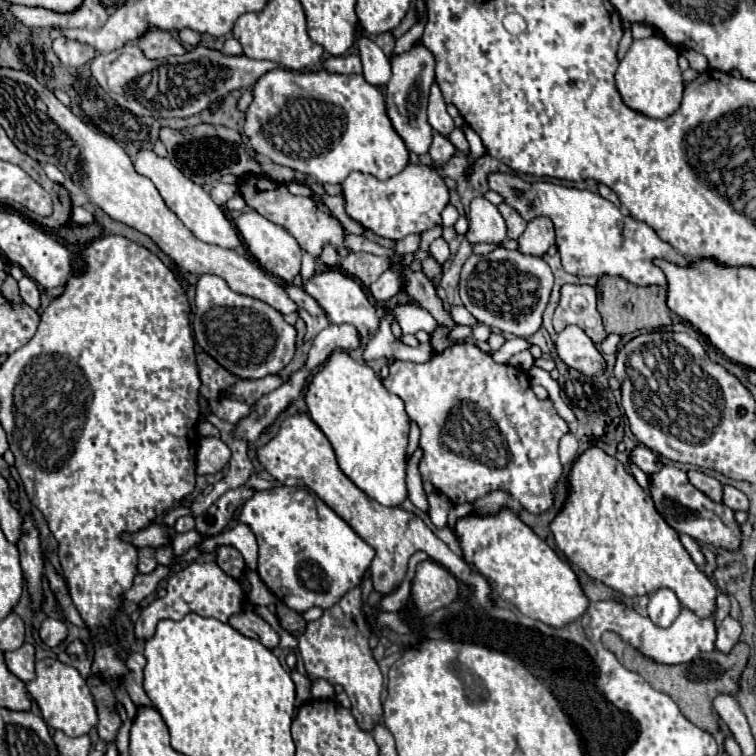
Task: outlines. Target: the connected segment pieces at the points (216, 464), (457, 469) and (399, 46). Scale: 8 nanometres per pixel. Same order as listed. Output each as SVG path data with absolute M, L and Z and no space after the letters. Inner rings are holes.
M208 437L202 439L198 455L196 455L196 473L198 475L214 475L224 469L230 459L230 449L224 441Z
M454 343L450 347L446 347L442 353L434 353L434 357L426 363L412 363L412 361L394 361L390 365L390 375L386 379L382 379L384 387L398 395L404 405L406 405L406 413L410 417L410 421L414 421L418 427L420 427L420 443L418 447L422 449L422 459L420 459L420 475L422 475L422 481L428 481L434 485L434 489L442 491L448 499L452 499L454 505L458 503L472 503L474 499L478 497L484 497L486 493L494 491L494 489L508 489L510 495L514 499L520 501L520 505L530 511L530 513L542 513L546 509L550 509L552 505L552 487L554 483L558 481L558 477L562 475L562 465L558 461L558 441L562 435L568 433L568 425L566 421L556 413L554 409L554 403L550 399L538 399L530 387L530 381L526 377L526 373L522 373L520 369L512 367L512 365L502 365L502 363L496 363L488 353L480 351L476 345L472 343ZM454 447L464 447L462 453L454 453Z
M426 21L416 23L416 25L414 25L414 27L412 27L406 34L396 40L393 55L398 55L412 49L412 43L422 35L422 27L424 27L424 23L426 23Z

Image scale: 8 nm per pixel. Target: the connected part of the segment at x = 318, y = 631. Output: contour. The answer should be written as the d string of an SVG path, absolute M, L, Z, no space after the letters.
M350 589L334 607L326 609L324 615L306 625L306 631L298 639L298 651L302 655L310 681L326 679L342 685L352 701L352 713L364 731L370 731L374 723L382 721L382 673L368 647L370 627L362 611L362 589Z

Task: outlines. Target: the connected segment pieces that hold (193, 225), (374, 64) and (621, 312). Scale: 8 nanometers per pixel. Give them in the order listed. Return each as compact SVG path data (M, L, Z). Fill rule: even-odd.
M140 149L134 157L134 169L136 173L148 177L156 189L160 191L164 203L178 215L178 219L202 241L206 243L214 243L214 245L220 245L220 247L228 247L228 249L238 249L242 243L240 243L240 237L236 233L236 227L226 219L222 207L218 207L210 195L200 187L196 185L194 181L190 181L188 177L184 177L168 157L158 157L154 151L150 149Z
M356 27L356 47L360 51L366 81L384 87L390 79L390 59L382 53L382 49L376 43L372 43L366 37L362 27Z
M602 277L598 283L598 311L602 315L604 327L608 333L632 333L636 329L658 329L662 325L672 323L672 313L666 307L666 289L660 285L648 285L648 287L626 287L626 291L616 289L616 281L612 277Z

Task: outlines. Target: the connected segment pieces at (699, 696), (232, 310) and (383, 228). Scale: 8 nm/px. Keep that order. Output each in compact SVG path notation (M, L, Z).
M606 631L602 635L602 643L606 649L610 649L618 657L618 661L624 667L628 667L630 671L636 671L652 687L666 693L680 707L682 715L688 721L692 721L694 725L698 725L700 729L704 729L708 733L714 733L718 727L716 725L716 711L712 709L712 699L718 693L736 693L736 685L738 685L742 669L746 667L748 651L750 651L746 643L736 643L728 655L714 649L710 653L696 657L692 663L680 663L676 667L664 667L660 663L652 663L652 659L644 659L644 655L640 655L640 651L636 651L634 647L628 647L628 643L624 643L620 639L620 635L612 635L612 631Z
M202 275L198 279L196 311L194 311L192 329L194 329L194 337L196 337L198 345L210 357L214 357L222 367L226 367L228 371L232 371L240 379L260 379L260 377L266 377L270 373L280 373L284 369L284 365L290 363L294 349L296 349L296 345L294 345L296 329L292 325L288 325L276 309L272 309L270 305L266 305L258 299L234 293L228 287L228 283L218 275Z
M408 163L398 175L378 181L372 175L350 173L342 183L342 195L346 201L346 213L358 221L364 229L374 231L380 237L400 241L412 233L424 233L438 225L442 209L448 205L448 187L432 165Z

